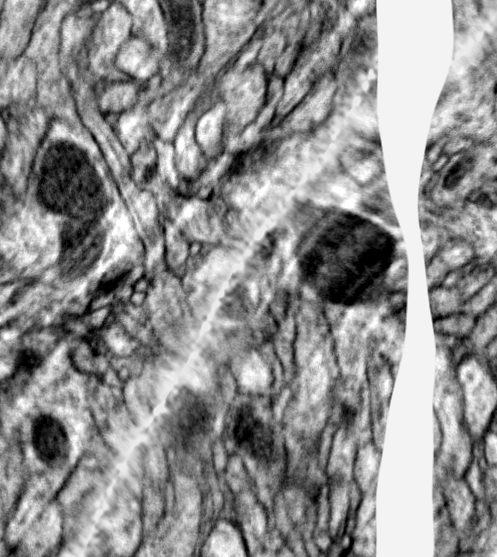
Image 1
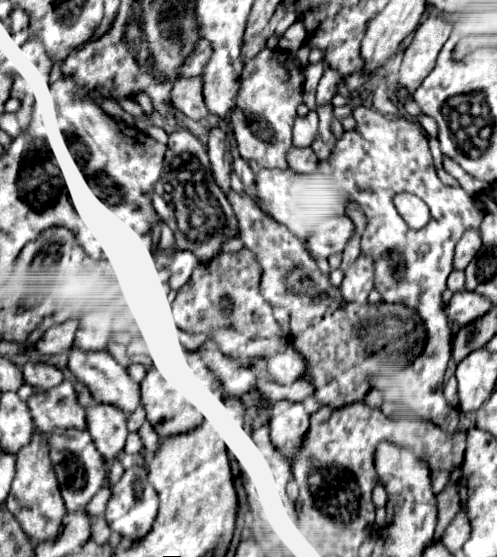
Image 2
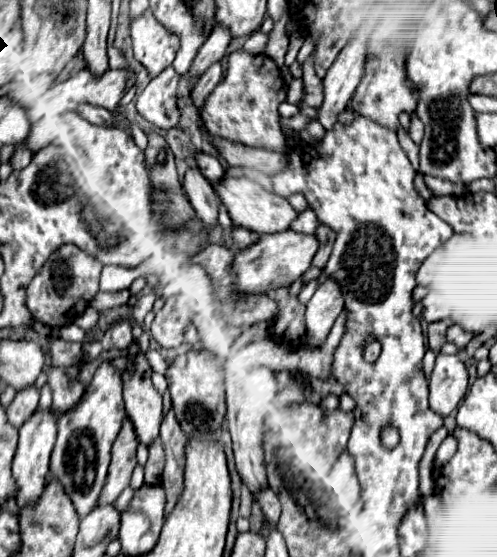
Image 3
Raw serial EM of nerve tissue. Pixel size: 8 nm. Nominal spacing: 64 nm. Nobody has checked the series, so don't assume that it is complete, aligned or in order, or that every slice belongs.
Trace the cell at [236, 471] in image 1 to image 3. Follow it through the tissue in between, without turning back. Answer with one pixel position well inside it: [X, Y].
[269, 502]

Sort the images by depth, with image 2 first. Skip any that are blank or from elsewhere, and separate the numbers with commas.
2, 3, 1

